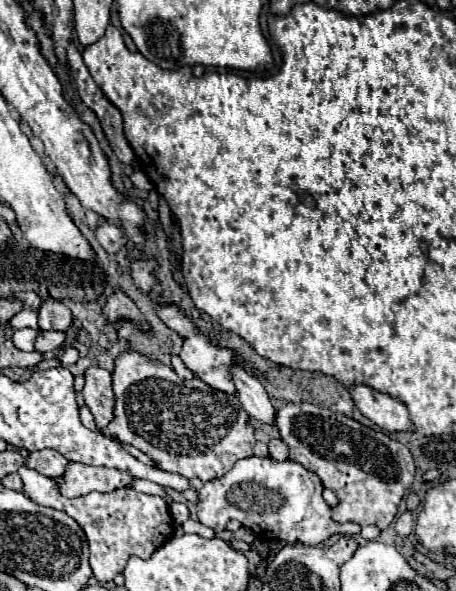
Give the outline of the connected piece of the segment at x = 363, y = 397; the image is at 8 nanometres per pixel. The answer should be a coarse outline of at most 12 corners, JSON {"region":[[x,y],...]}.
{"region":[[354,384],[356,408],[386,432],[414,430],[408,408],[366,384]]}

